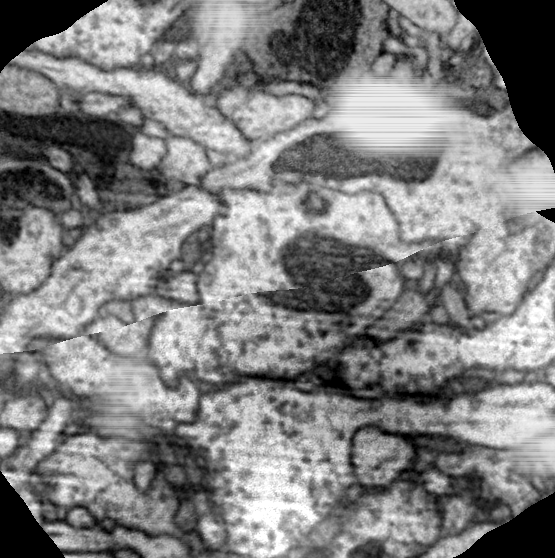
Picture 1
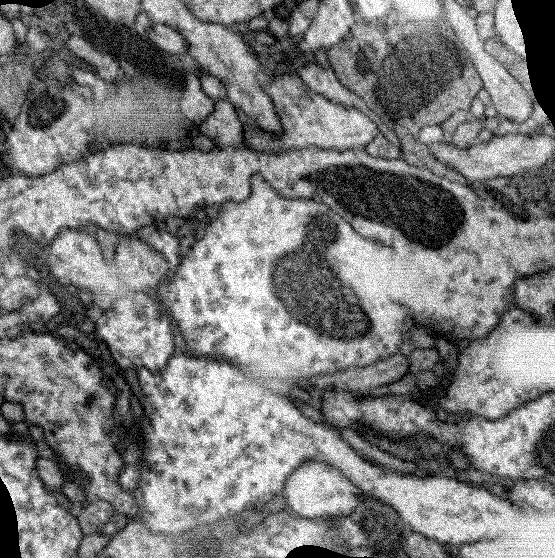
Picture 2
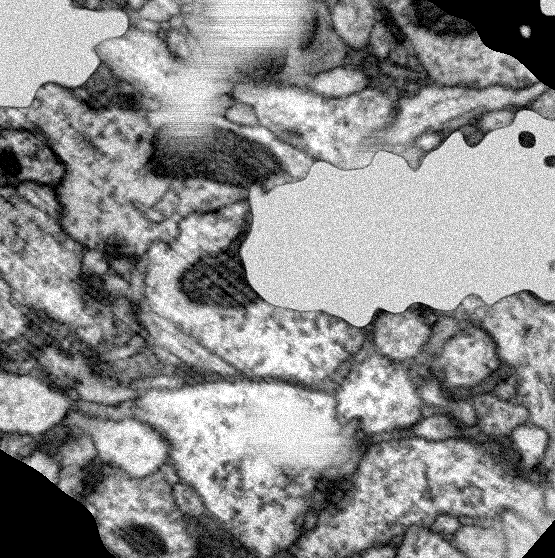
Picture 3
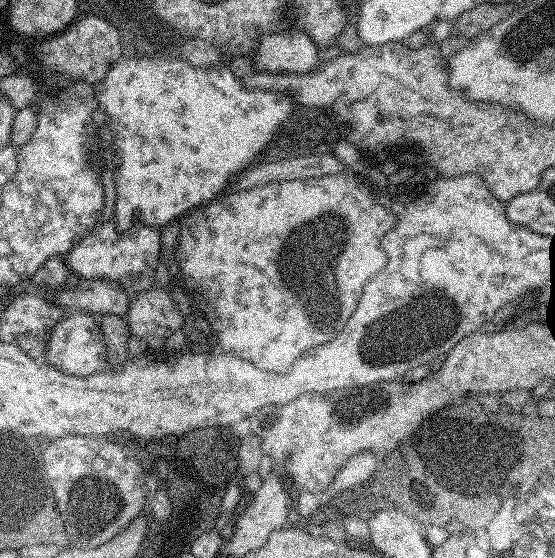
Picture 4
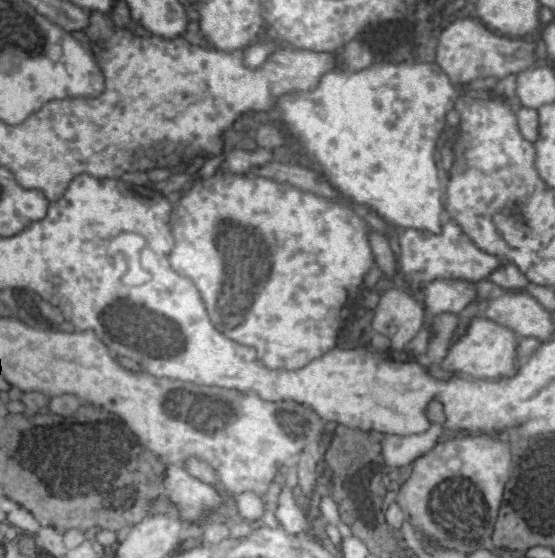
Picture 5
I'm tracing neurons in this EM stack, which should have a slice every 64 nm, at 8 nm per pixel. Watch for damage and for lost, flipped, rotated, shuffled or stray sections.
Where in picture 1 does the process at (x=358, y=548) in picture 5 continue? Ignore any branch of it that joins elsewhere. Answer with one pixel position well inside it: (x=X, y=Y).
(x=97, y=104)

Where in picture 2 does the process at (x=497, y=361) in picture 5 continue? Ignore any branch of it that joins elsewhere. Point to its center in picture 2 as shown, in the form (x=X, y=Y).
(x=74, y=258)

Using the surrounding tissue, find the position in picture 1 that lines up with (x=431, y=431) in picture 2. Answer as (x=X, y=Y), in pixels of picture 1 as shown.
(x=463, y=353)

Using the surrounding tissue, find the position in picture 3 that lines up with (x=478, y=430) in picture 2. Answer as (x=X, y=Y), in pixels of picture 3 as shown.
(x=28, y=314)

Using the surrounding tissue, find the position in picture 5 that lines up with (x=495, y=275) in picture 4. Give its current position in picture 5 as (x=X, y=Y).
(x=59, y=275)

